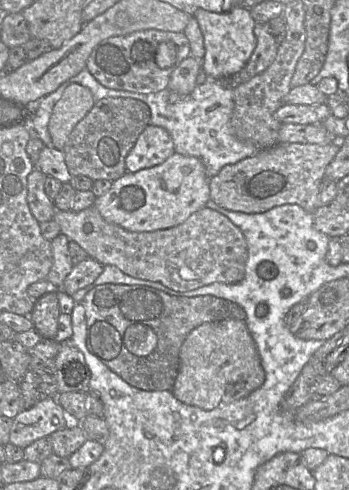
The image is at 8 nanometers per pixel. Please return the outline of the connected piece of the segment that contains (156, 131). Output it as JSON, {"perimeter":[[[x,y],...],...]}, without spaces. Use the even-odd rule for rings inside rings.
{"perimeter":[[[148,125],[138,137],[126,157],[127,172],[135,173],[163,163],[175,153],[169,132],[159,126]]]}

